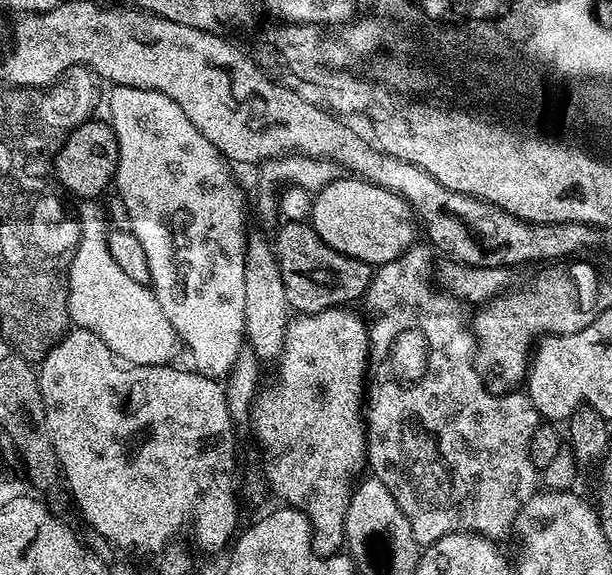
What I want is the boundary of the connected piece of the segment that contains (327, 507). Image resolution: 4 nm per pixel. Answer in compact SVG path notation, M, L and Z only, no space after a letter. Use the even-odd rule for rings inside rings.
M326 309L300 313L288 320L283 350L278 355L282 366L279 385L263 393L255 411L255 428L262 437L263 448L267 449L268 476L283 497L311 513L315 525L311 546L318 557L334 557L344 548L349 499L367 460L363 376L369 373L369 325L353 310Z

